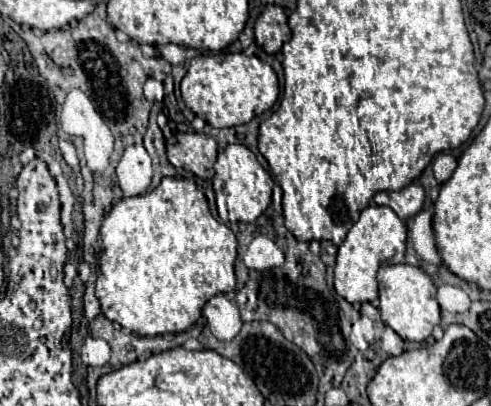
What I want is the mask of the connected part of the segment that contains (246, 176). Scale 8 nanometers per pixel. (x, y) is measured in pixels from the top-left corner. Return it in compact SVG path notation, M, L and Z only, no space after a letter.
M229 145L225 151L219 153L215 163L213 191L221 220L231 223L253 223L269 207L271 189L273 189L271 175L261 167L257 157L245 145Z

